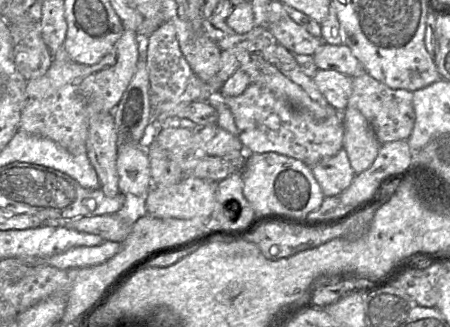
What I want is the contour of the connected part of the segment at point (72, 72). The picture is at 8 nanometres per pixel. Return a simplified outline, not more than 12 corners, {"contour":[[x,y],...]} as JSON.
{"contour":[[127,28],[95,65],[52,59],[27,81],[19,130],[86,153],[91,117],[133,78]]}

